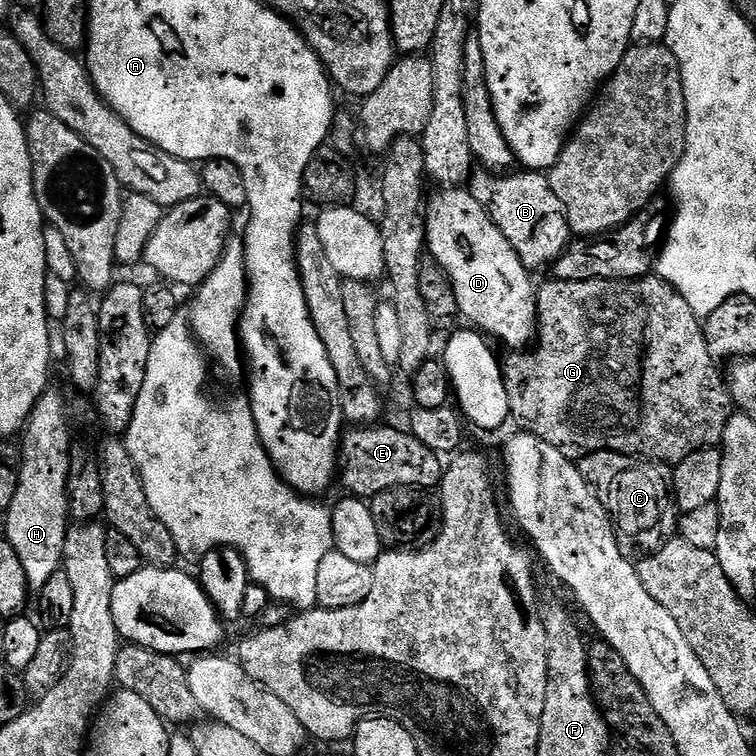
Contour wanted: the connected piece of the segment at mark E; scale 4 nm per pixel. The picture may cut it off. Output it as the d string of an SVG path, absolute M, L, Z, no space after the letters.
M352 426L343 433L338 453L338 480L356 498L371 498L390 488L432 490L444 477L445 461L430 446L422 446L411 431L381 426Z

